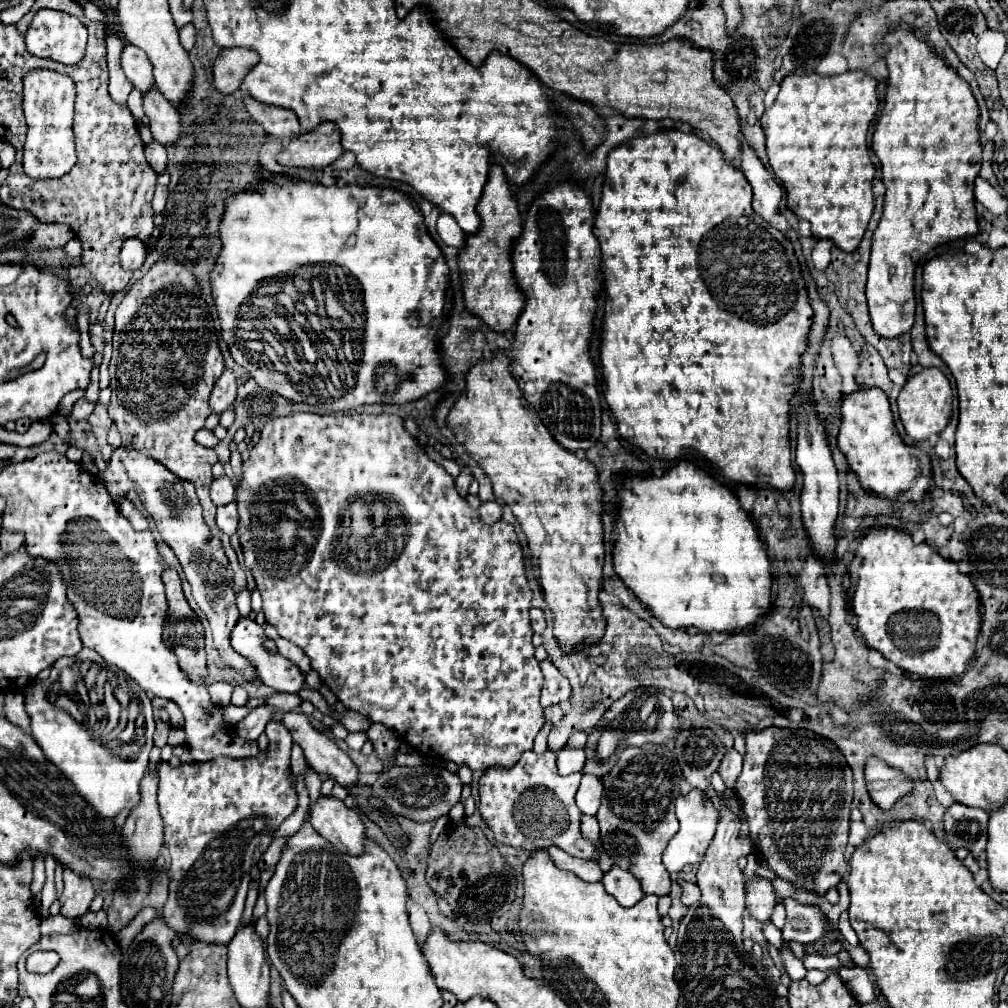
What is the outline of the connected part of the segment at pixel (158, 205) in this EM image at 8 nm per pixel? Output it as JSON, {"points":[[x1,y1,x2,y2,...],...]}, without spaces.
{"points":[[160,173,160,175,158,175,156,193,154,193,154,201,152,201,154,213,162,213,162,211,164,211,166,197,168,197,168,173]]}

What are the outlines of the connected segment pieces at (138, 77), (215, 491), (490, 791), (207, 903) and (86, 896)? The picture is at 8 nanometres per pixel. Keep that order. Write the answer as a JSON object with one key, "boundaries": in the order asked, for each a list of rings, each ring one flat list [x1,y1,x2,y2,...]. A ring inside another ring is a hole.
{"boundaries":[[[126,43,122,49,122,55,120,55,120,61,122,61,122,69,124,69,126,77,132,81,132,85,136,85,142,93,152,87,152,83,154,83,152,65,140,47]],[[224,475,220,479,214,479,212,481,212,487,210,487,210,497,214,501,216,507,222,507,222,505,228,505,236,499,236,487,232,485,232,481]],[[532,751,522,753,516,765,504,769,504,767,490,767,482,779,480,779,480,813,482,819,490,825,496,841,520,847,526,851,536,851,536,849,548,849,550,845,558,845,566,853,582,859,592,859,594,849,590,841,584,841,580,837,580,809,576,807,574,795,578,791,582,775,574,773,570,777,560,777,556,769,556,755,552,751,546,751,544,755,534,755]],[[280,721,268,723,268,749,260,751,256,757,232,759,218,757,204,763,182,763,180,767,170,767,168,761,162,761,158,767,158,805,164,819,164,843,170,853,170,891,168,901,162,909,144,907,132,921,118,933,118,945,124,949,132,943,134,935,140,933,144,925,162,917,178,937,190,935,196,943,214,943,228,945,234,933,240,927,242,911,246,903,246,893,250,885,250,869,262,859,270,847,276,829,284,823,288,815,296,809,296,787,294,775,290,769,290,749,292,737]],[[64,869,64,893,60,897,64,917,74,919,84,915,90,909,94,895,94,883,88,877,78,875,72,869]]]}

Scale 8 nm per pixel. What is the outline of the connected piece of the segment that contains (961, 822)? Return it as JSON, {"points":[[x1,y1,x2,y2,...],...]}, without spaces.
{"points":[[952,803,944,813,946,843,952,849,964,847,974,857,984,853,988,839,988,811,968,807,962,803]]}

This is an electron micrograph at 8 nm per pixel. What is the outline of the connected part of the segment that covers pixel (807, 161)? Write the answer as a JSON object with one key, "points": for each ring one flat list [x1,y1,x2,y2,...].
{"points":[[846,71,842,75,820,77,812,75,786,75,780,83,780,93,770,109,762,115,762,129,766,135,766,151,774,175,780,179,788,193,788,207,812,225,812,235,818,239,830,239,842,251,854,251,868,227,874,195,874,165,868,155,866,135,870,121,878,109,876,79,864,71]]}

